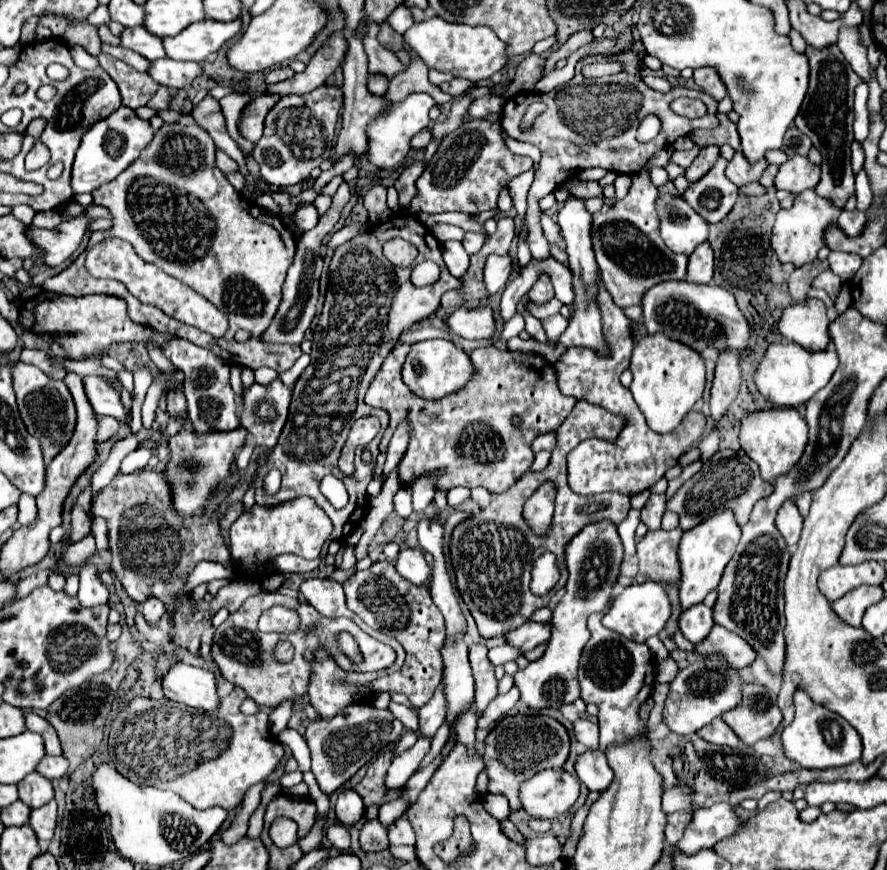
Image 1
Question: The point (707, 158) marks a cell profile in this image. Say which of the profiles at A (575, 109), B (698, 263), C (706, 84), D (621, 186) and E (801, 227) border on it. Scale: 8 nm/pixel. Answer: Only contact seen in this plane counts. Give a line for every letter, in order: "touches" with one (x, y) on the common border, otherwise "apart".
A: apart
B: apart
C: apart
D: apart
E: apart

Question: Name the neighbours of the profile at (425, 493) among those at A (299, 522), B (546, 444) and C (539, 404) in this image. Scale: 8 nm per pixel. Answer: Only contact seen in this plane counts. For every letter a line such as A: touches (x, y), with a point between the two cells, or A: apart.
A: apart
B: apart
C: touches (419, 476)

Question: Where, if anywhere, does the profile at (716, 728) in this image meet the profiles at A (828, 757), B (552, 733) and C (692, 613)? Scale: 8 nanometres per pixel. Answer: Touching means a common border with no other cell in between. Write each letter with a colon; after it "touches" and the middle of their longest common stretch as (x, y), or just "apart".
A: apart
B: apart
C: apart

